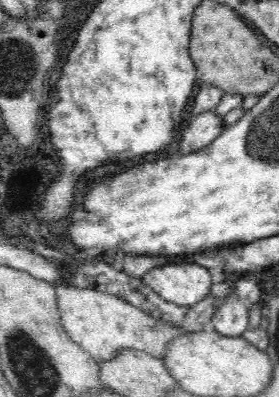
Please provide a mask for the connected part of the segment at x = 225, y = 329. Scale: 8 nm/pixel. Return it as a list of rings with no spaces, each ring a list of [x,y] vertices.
[[[235,290],[229,291],[227,297],[221,299],[221,305],[213,313],[213,327],[226,336],[241,336],[249,325],[248,307],[240,300]]]

